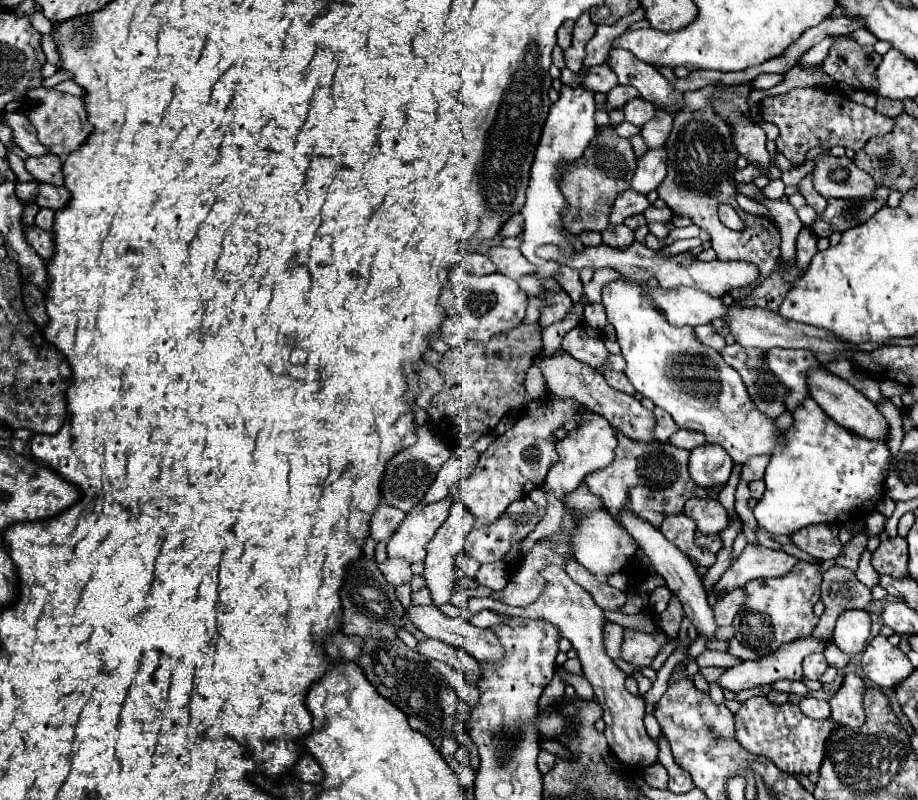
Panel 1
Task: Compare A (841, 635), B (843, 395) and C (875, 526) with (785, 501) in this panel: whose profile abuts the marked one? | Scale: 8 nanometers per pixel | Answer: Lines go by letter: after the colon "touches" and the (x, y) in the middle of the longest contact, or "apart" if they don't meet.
A: apart
B: touches (843, 426)
C: touches (868, 514)

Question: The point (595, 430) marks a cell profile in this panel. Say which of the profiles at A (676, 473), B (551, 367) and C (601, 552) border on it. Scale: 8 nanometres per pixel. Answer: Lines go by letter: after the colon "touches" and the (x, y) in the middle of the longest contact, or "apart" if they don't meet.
A: touches (608, 464)
B: touches (604, 419)
C: touches (572, 492)

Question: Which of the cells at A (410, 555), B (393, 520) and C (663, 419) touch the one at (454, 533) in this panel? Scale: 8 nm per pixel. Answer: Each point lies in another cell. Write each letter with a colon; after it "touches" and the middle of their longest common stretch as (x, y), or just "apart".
A: touches (436, 530)
B: apart
C: apart

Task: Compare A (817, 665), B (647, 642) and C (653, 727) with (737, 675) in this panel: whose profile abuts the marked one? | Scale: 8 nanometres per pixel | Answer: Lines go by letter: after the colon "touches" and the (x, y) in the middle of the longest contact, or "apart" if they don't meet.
A: touches (805, 657)
B: apart
C: apart

